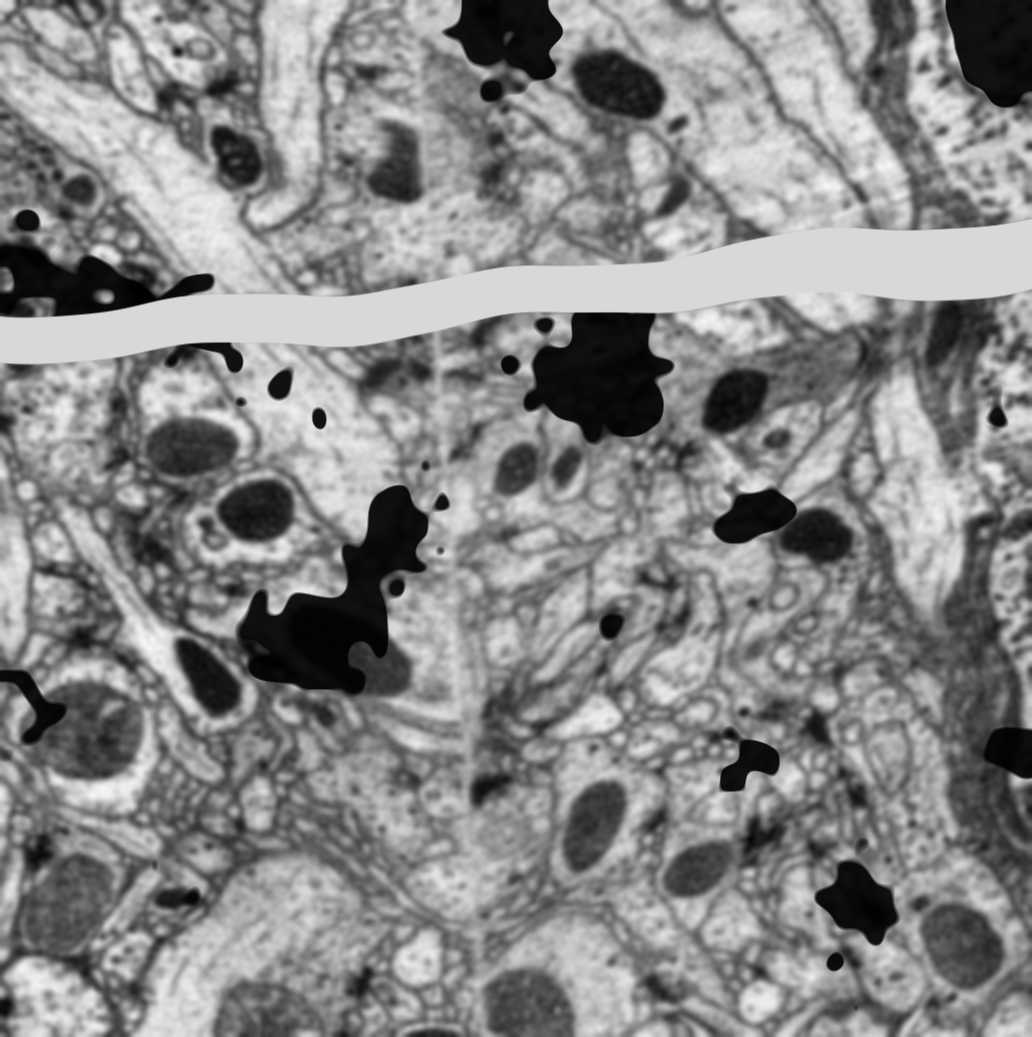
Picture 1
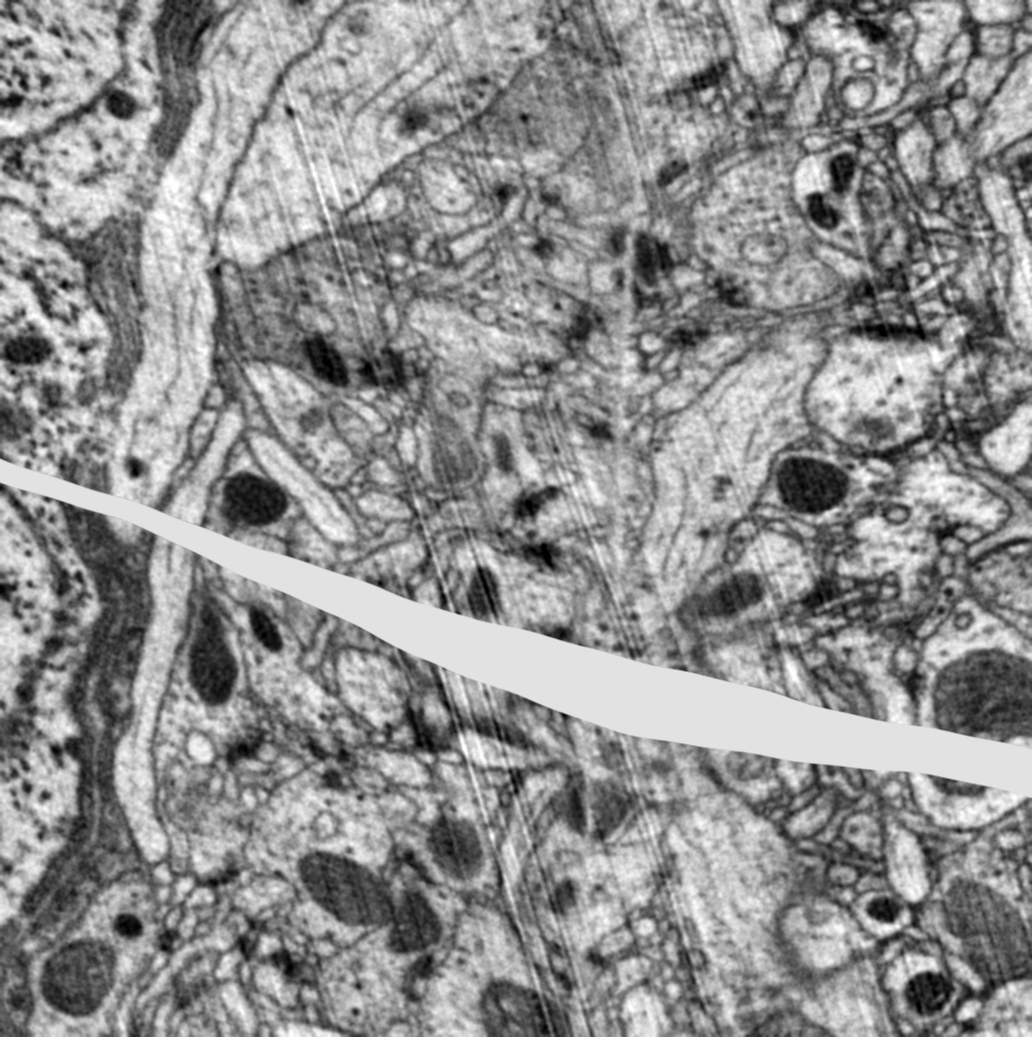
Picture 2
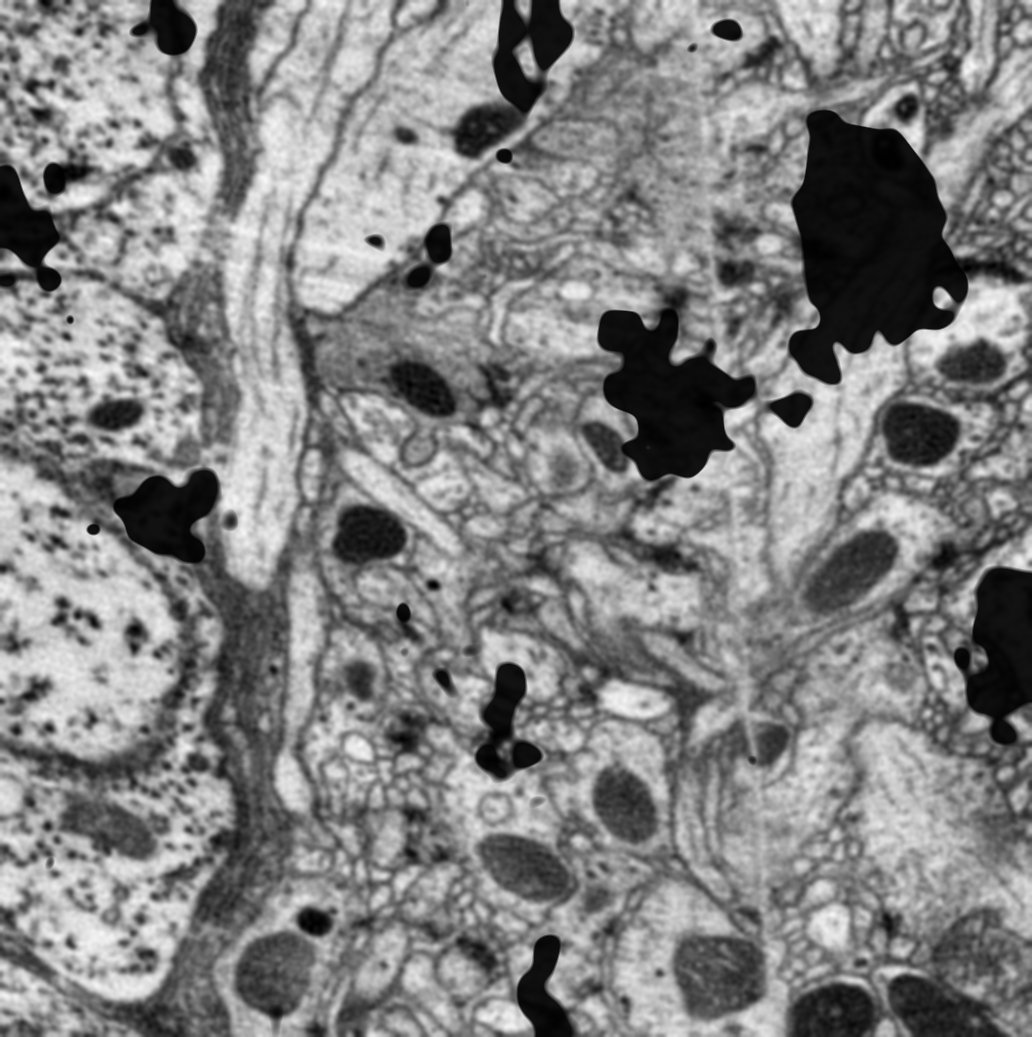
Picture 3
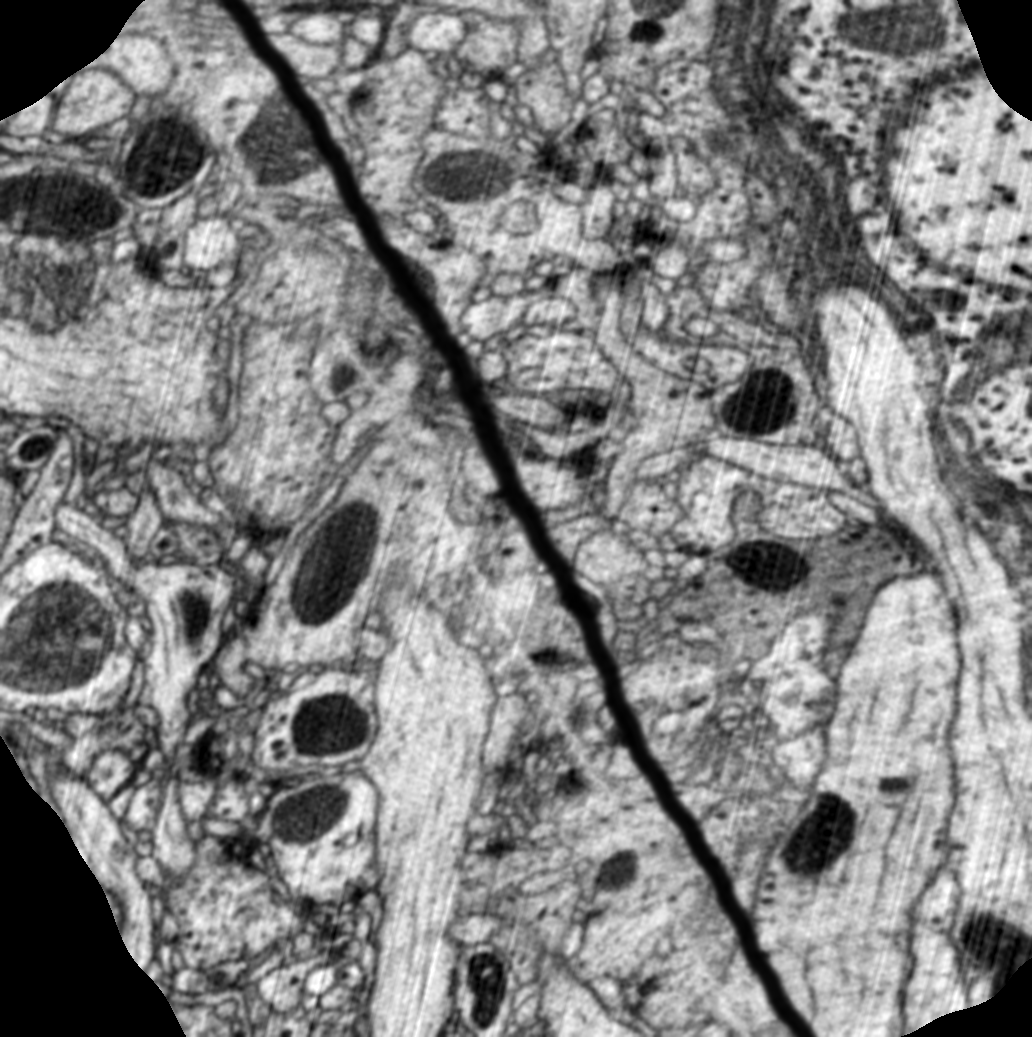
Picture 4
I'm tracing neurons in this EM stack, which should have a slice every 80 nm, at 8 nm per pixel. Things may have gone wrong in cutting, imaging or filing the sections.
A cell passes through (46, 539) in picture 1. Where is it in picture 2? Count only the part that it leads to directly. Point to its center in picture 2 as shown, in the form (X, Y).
(939, 501)

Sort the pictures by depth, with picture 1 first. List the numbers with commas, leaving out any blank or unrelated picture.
1, 4, 3, 2

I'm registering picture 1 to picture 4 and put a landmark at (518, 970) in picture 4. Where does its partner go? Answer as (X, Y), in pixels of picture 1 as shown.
(270, 157)

